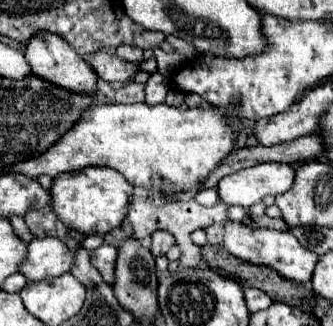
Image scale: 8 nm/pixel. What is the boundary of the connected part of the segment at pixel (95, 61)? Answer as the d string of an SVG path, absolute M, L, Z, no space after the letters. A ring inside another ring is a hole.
M95 53L87 61L95 69L95 73L109 83L131 81L135 77L135 73L139 71L137 63L129 63L129 61L123 61L115 55L105 55L105 53Z

